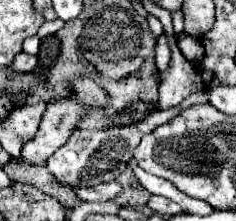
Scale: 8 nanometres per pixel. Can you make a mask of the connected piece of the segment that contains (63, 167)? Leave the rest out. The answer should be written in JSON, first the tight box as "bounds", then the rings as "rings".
{"bounds":[48,91,208,187],"rings":[[[199,91],[190,95],[186,101],[182,101],[178,107],[172,107],[168,111],[152,111],[150,115],[146,115],[142,121],[132,123],[132,125],[122,125],[122,127],[108,127],[108,129],[98,129],[98,131],[88,131],[88,129],[74,129],[74,133],[70,135],[68,143],[62,145],[54,155],[48,157],[48,169],[50,173],[66,185],[72,187],[84,187],[84,185],[98,185],[104,181],[114,181],[132,161],[132,153],[136,149],[136,145],[140,143],[142,135],[150,133],[152,129],[156,129],[158,125],[168,123],[170,119],[174,119],[182,109],[186,109],[193,104],[207,103],[208,95],[206,91]]]}

